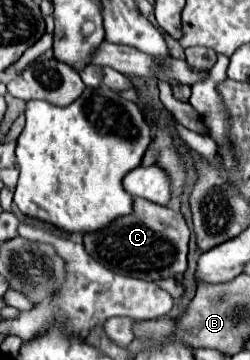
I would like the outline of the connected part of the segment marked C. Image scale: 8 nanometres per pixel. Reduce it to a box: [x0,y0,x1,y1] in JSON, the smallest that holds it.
[84,198,190,280]

